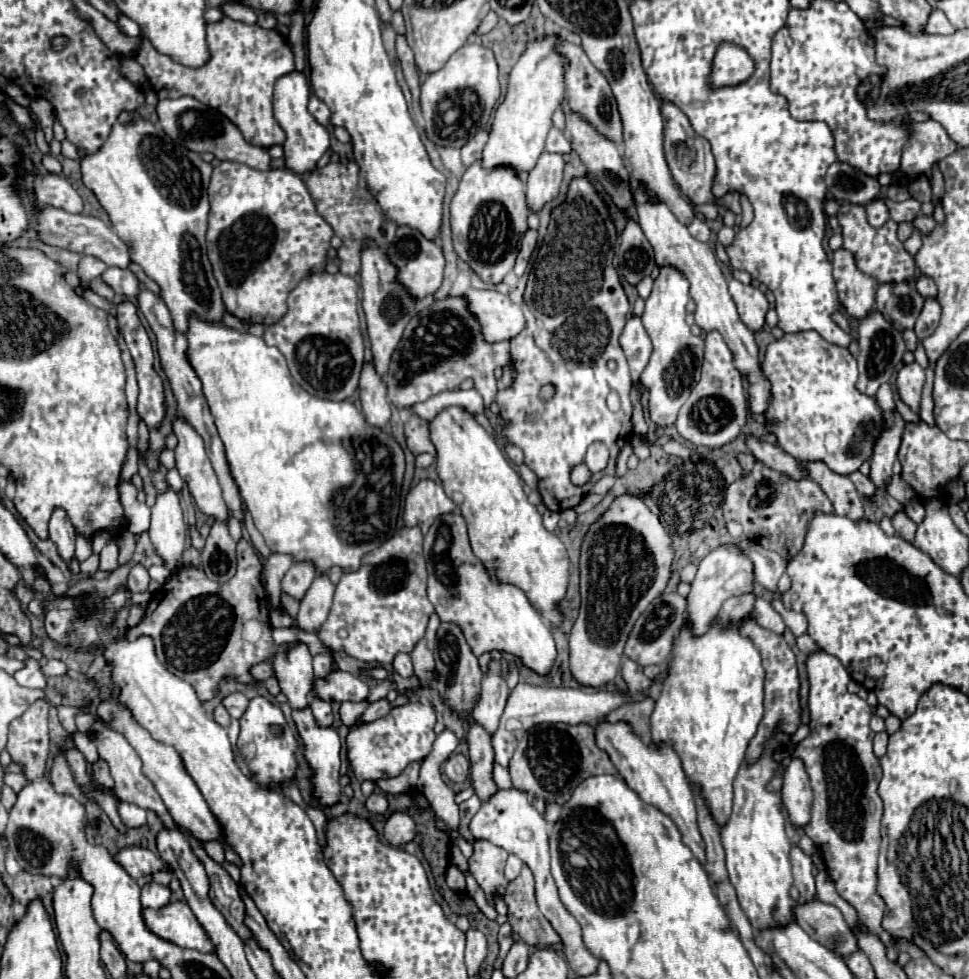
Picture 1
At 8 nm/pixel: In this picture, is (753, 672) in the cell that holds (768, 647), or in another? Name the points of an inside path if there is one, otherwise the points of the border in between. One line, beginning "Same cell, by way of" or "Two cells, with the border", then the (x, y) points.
Two cells, with the border (738, 625), (739, 632), (745, 638), (751, 640), (753, 646), (759, 651), (762, 665), (765, 669), (764, 714), (758, 727)

